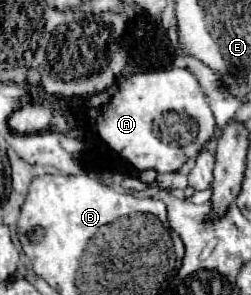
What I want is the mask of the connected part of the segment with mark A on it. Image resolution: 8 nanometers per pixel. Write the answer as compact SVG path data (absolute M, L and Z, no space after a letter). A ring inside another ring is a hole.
M169 68L119 78L105 92L91 96L87 104L101 140L139 172L151 168L177 172L189 160L187 144L197 144L197 138L211 138L215 132L215 118L205 92L189 70Z

